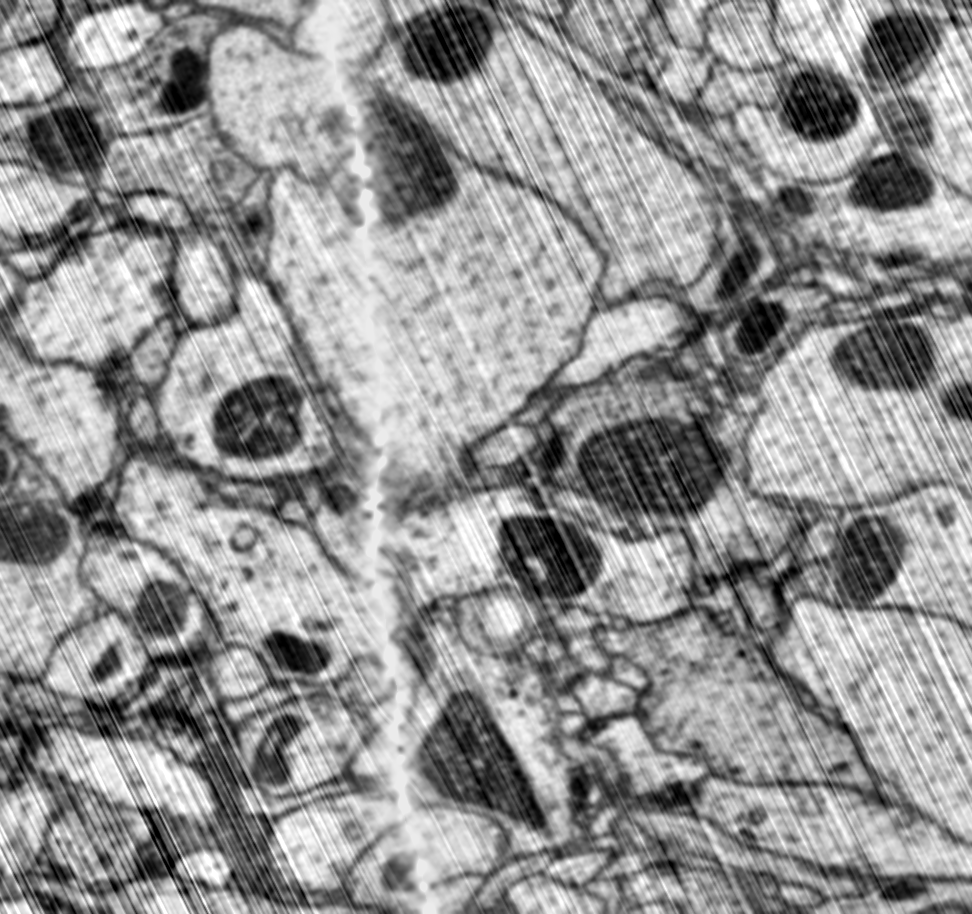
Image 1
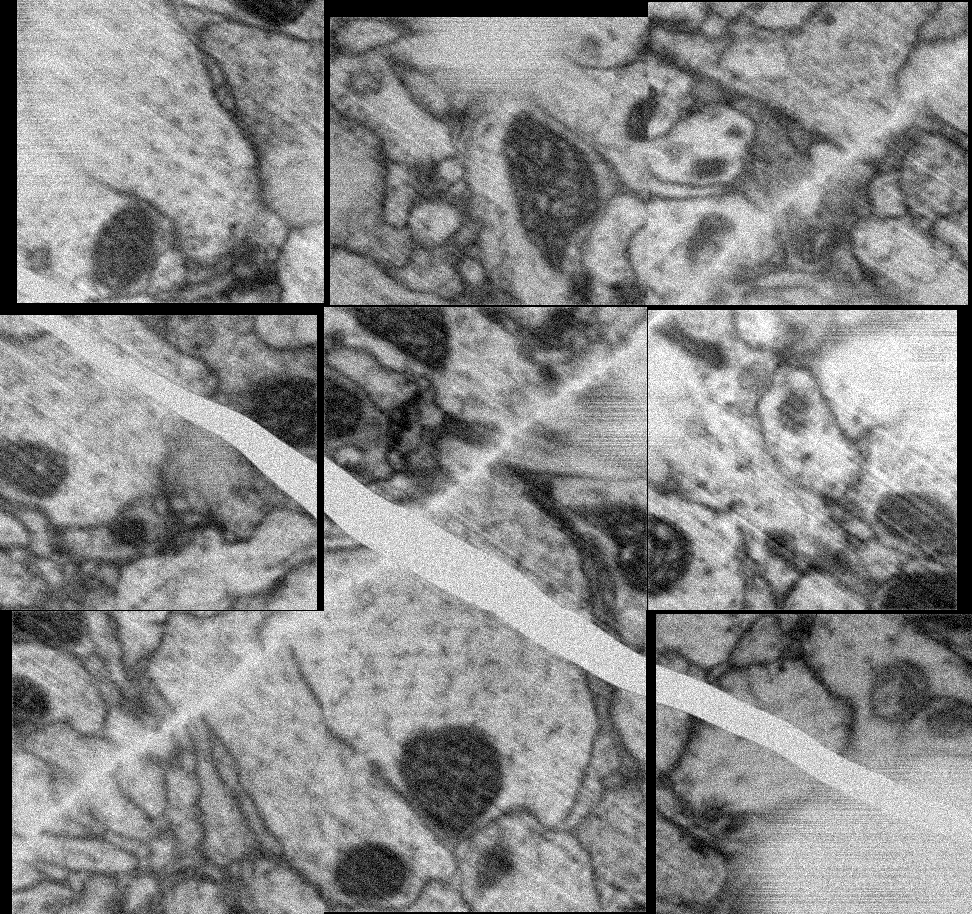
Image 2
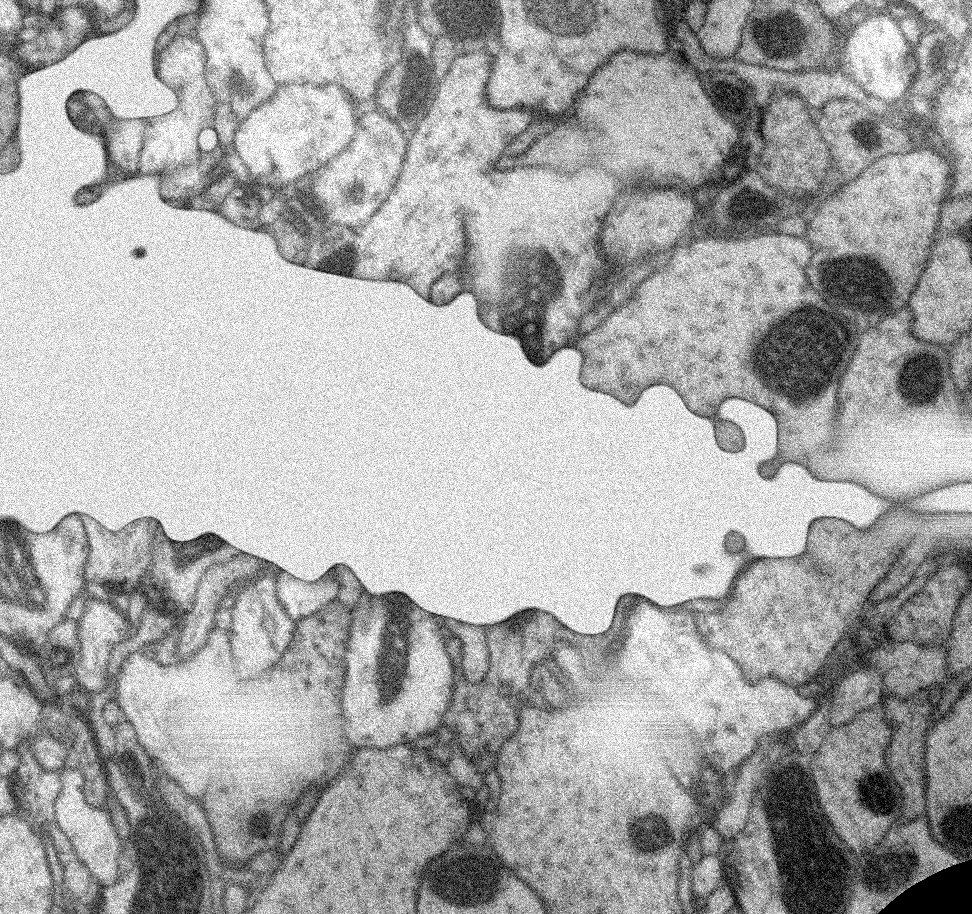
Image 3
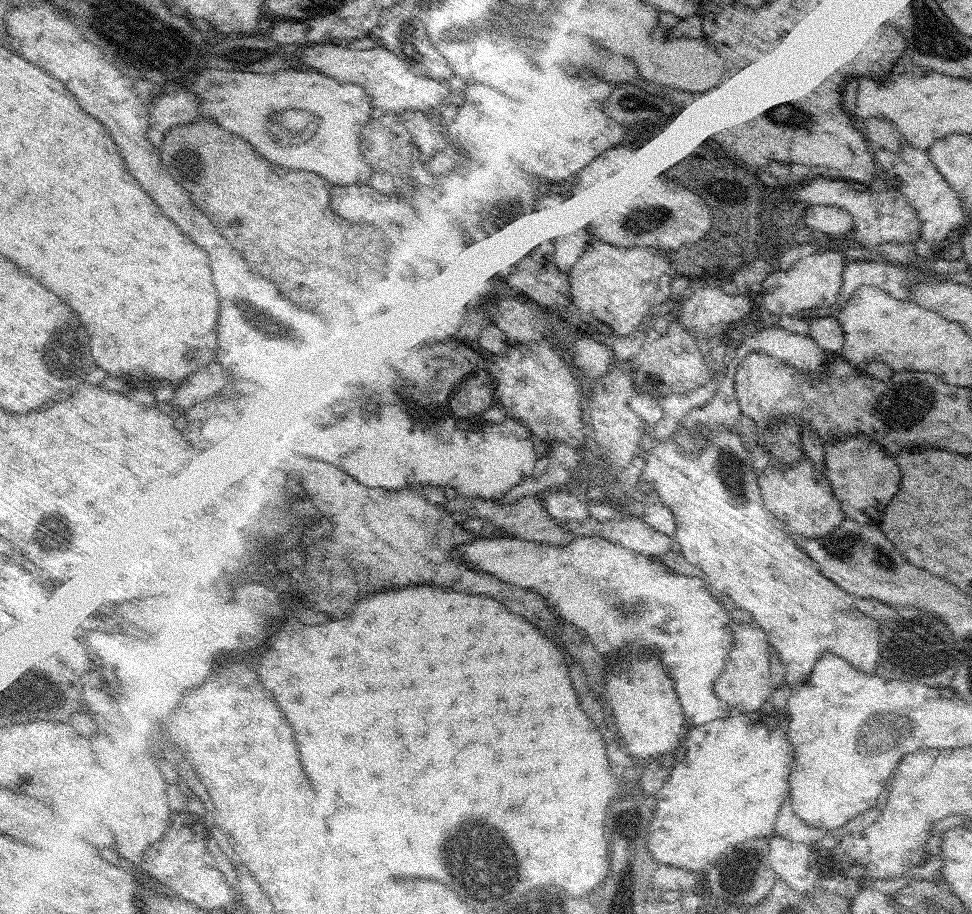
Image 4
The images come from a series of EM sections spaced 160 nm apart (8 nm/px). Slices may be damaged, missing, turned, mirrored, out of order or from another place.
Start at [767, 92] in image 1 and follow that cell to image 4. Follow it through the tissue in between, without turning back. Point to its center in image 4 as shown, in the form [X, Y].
[27, 819]

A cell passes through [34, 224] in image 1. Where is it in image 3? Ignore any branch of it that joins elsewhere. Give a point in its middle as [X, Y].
[726, 12]

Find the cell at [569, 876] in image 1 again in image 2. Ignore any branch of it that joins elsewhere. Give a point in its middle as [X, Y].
[365, 87]

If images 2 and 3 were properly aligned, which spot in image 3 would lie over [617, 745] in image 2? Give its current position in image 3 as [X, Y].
[693, 221]

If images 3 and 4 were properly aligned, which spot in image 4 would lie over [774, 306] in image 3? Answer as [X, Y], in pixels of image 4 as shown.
[533, 837]

